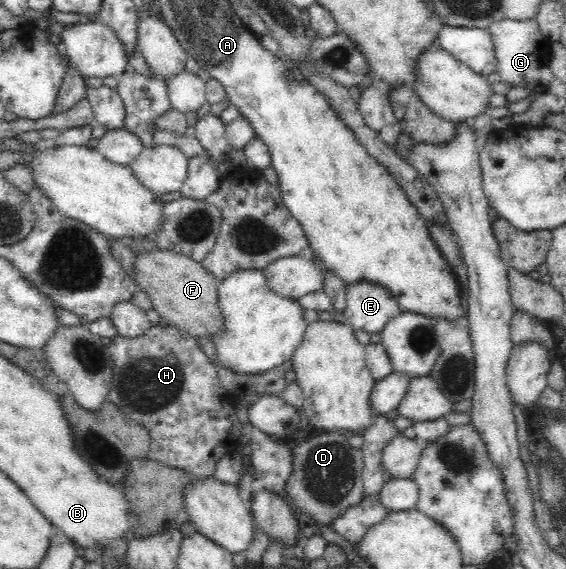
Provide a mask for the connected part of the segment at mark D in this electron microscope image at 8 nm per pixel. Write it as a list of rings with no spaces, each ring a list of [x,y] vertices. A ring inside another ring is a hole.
[[[325,431],[325,434],[313,436],[297,444],[292,450],[292,471],[286,482],[287,496],[291,504],[301,508],[313,520],[327,526],[330,526],[331,521],[341,516],[348,508],[357,504],[364,497],[365,492],[362,479],[364,467],[362,451],[355,449],[345,436],[337,432]]]

